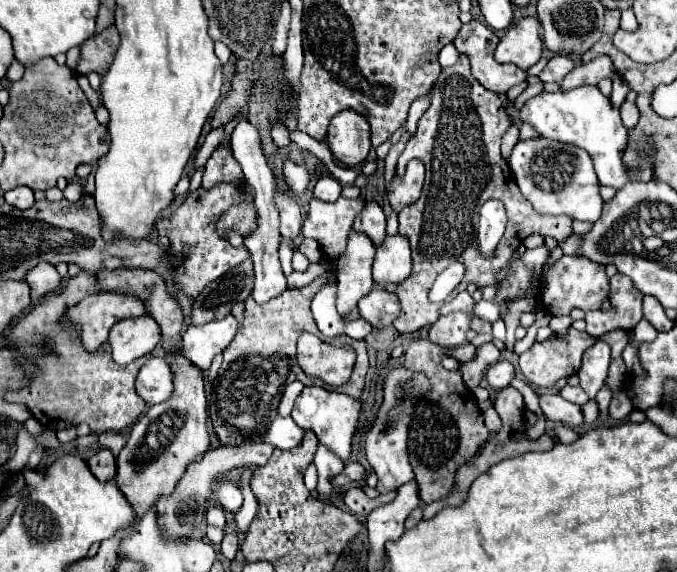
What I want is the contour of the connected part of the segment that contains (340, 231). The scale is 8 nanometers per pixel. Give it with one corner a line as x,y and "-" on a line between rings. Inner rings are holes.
312,195
310,211
302,225
302,235
316,239
324,253
338,257
346,247
354,217
360,213
362,205
362,199
340,197
334,203
326,203

